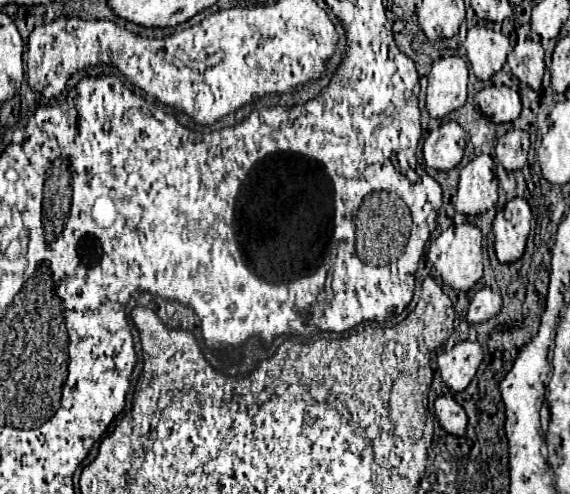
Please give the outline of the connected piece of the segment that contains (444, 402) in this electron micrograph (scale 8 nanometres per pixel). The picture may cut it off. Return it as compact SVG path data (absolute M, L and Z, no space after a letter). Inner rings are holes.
M444 395L438 397L436 403L434 403L434 413L436 413L440 425L448 433L452 433L452 435L464 435L468 419L466 419L464 409L452 397L444 397Z

